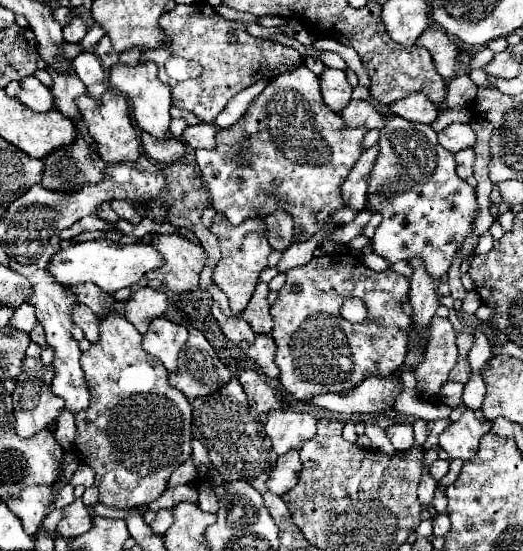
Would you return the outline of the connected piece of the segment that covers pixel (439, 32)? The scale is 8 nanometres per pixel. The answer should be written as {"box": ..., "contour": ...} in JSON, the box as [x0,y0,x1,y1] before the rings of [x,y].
{"box":[415,27,459,81],"contour":[[[429,27],[427,31],[419,35],[419,41],[415,45],[425,47],[431,53],[435,69],[443,79],[449,81],[451,77],[455,77],[457,63],[459,63],[457,49],[455,49],[455,43],[449,39],[449,35],[443,29]]]}

